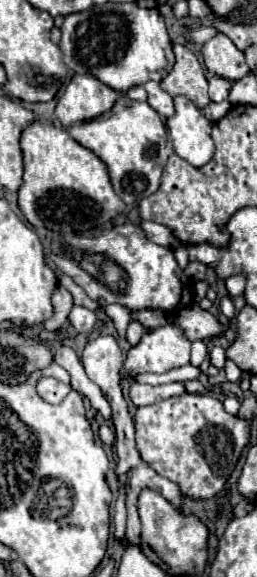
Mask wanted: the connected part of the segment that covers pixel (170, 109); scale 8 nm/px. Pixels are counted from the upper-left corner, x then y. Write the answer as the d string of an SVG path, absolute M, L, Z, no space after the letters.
M146 81L142 85L148 93L148 105L152 109L156 109L162 117L170 117L174 115L174 103L172 103L172 97L156 83L156 81Z

